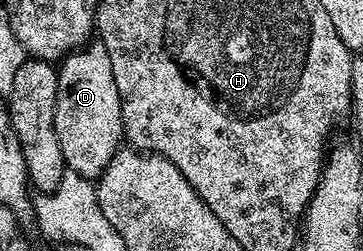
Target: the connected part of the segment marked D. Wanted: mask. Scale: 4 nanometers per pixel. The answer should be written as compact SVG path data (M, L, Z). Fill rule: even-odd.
M88 41L87 45L71 51L58 63L57 73L57 108L53 112L53 124L61 144L61 156L68 170L97 180L105 172L109 160L113 160L115 153L121 149L125 138L121 96L117 92L117 80L113 80L109 52L103 42Z

